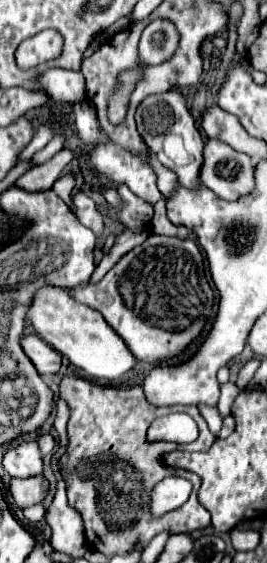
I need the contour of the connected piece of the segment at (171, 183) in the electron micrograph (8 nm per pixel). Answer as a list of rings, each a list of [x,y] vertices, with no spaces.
[[[153,156],[149,158],[149,164],[153,166],[153,170],[155,170],[155,174],[157,174],[157,178],[159,178],[159,192],[163,194],[163,198],[167,200],[173,192],[175,192],[175,188],[177,188],[177,174],[173,174],[173,172],[169,172],[169,170],[165,170]]]

